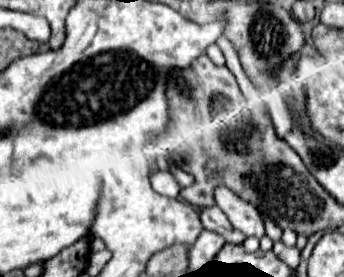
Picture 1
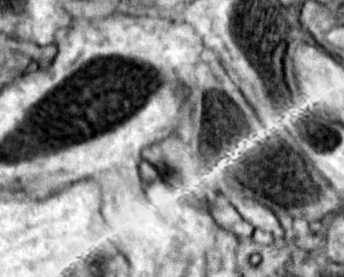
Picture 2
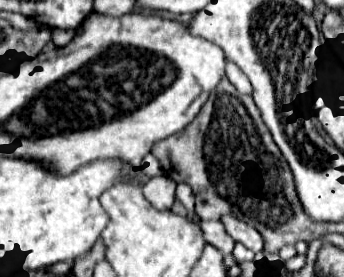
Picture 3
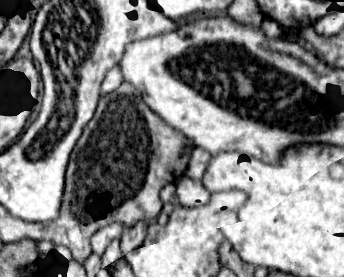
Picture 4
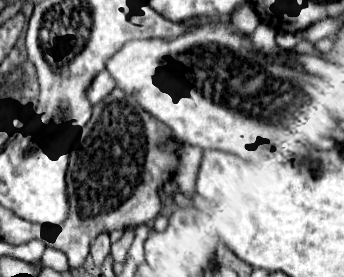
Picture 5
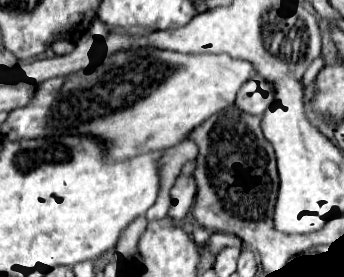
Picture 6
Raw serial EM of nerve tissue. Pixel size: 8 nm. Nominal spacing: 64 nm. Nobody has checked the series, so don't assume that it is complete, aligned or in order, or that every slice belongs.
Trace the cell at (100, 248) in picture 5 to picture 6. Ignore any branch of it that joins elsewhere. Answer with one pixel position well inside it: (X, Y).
(247, 268)

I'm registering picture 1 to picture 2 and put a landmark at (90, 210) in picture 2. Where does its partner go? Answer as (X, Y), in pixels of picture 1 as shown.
(95, 193)

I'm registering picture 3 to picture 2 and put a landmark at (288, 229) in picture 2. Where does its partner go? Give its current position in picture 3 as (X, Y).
(270, 246)

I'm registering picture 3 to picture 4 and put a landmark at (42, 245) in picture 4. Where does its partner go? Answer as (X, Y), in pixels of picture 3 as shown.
(311, 250)

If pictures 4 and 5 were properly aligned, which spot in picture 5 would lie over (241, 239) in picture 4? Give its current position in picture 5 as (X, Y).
(244, 239)

